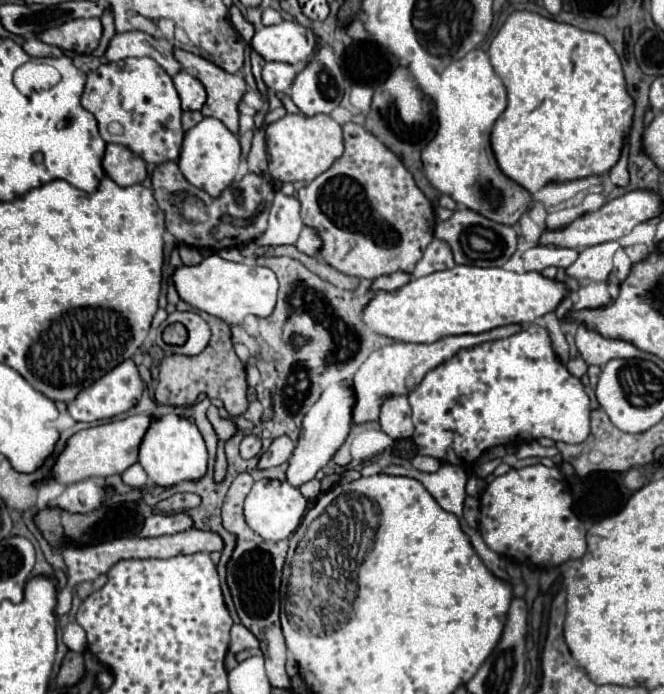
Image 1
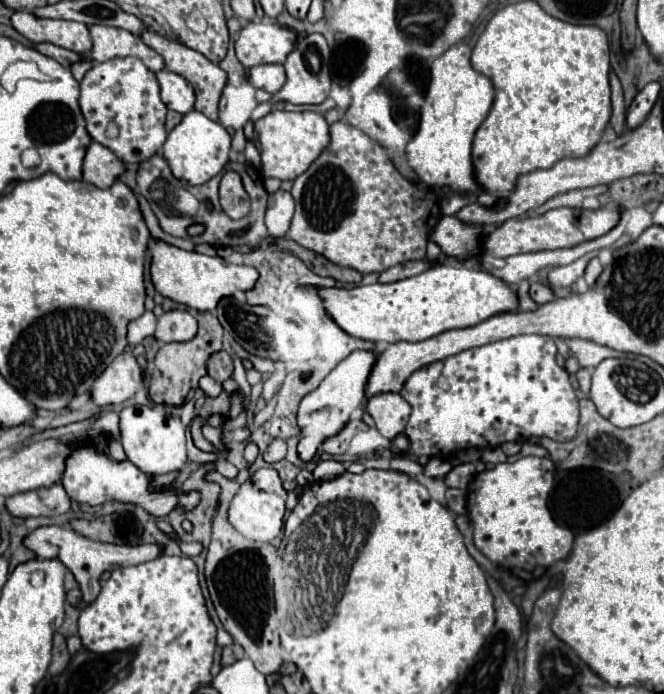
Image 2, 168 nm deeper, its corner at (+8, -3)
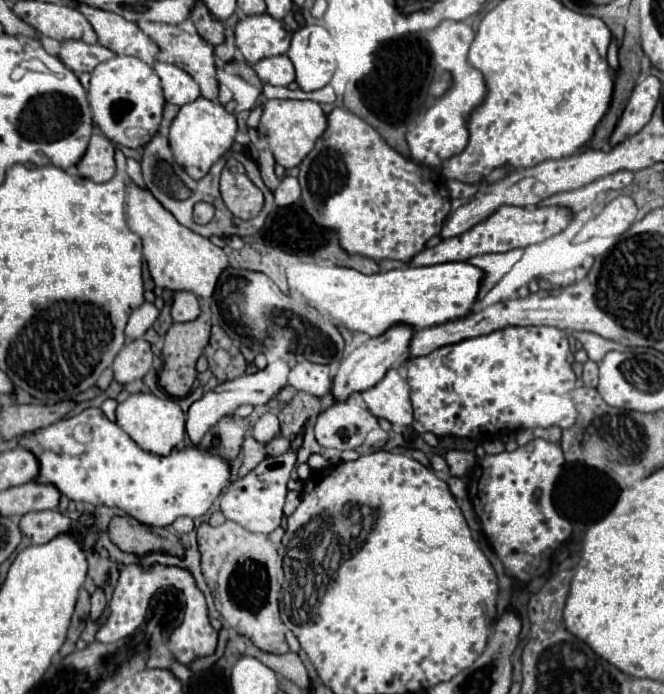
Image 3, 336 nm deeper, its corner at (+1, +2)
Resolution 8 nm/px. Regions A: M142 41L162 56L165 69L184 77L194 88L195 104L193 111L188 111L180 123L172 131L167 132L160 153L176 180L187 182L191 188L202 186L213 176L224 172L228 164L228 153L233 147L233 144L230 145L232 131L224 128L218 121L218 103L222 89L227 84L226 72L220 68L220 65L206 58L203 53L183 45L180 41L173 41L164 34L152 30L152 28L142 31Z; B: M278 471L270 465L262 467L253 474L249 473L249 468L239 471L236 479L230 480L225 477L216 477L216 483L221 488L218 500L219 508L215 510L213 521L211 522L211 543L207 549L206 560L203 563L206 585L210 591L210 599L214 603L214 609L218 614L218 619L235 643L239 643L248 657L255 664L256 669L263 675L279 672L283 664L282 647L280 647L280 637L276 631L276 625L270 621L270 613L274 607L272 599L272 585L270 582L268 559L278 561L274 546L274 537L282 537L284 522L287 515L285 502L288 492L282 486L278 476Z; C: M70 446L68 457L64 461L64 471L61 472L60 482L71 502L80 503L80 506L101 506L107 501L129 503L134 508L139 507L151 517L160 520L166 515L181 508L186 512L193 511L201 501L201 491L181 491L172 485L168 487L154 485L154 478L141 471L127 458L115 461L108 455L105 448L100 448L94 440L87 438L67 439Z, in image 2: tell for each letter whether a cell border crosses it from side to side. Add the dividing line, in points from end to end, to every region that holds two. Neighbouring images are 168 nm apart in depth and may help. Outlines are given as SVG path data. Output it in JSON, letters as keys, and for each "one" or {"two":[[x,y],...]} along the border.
{"A":{"two":[[193,109],[195,108],[210,118],[217,120]]},"B":{"two":[[251,474],[237,488],[227,504],[226,518],[248,538],[273,543]]},"C":"one"}

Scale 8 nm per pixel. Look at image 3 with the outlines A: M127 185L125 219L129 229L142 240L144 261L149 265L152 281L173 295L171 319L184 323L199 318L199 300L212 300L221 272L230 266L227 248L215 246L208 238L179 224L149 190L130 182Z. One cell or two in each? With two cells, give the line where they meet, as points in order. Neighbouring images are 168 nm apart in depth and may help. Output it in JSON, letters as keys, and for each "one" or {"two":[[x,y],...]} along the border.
{"A":{"two":[[173,295],[177,291],[186,290],[193,293],[199,299]]}}

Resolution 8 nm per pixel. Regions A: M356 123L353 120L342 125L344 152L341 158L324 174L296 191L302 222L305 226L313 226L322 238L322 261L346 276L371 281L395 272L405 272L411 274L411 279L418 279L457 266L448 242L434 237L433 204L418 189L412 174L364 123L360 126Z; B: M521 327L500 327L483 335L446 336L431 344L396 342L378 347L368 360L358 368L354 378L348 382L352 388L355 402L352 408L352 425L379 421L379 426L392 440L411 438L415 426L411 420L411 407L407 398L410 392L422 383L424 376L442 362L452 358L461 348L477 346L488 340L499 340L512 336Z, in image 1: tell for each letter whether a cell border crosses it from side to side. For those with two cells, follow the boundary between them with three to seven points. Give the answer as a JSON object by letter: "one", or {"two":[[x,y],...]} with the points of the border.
{"A":{"two":[[434,237],[425,247],[411,273]]},"B":{"two":[[406,395],[391,395],[380,406],[378,412],[379,420]]}}

